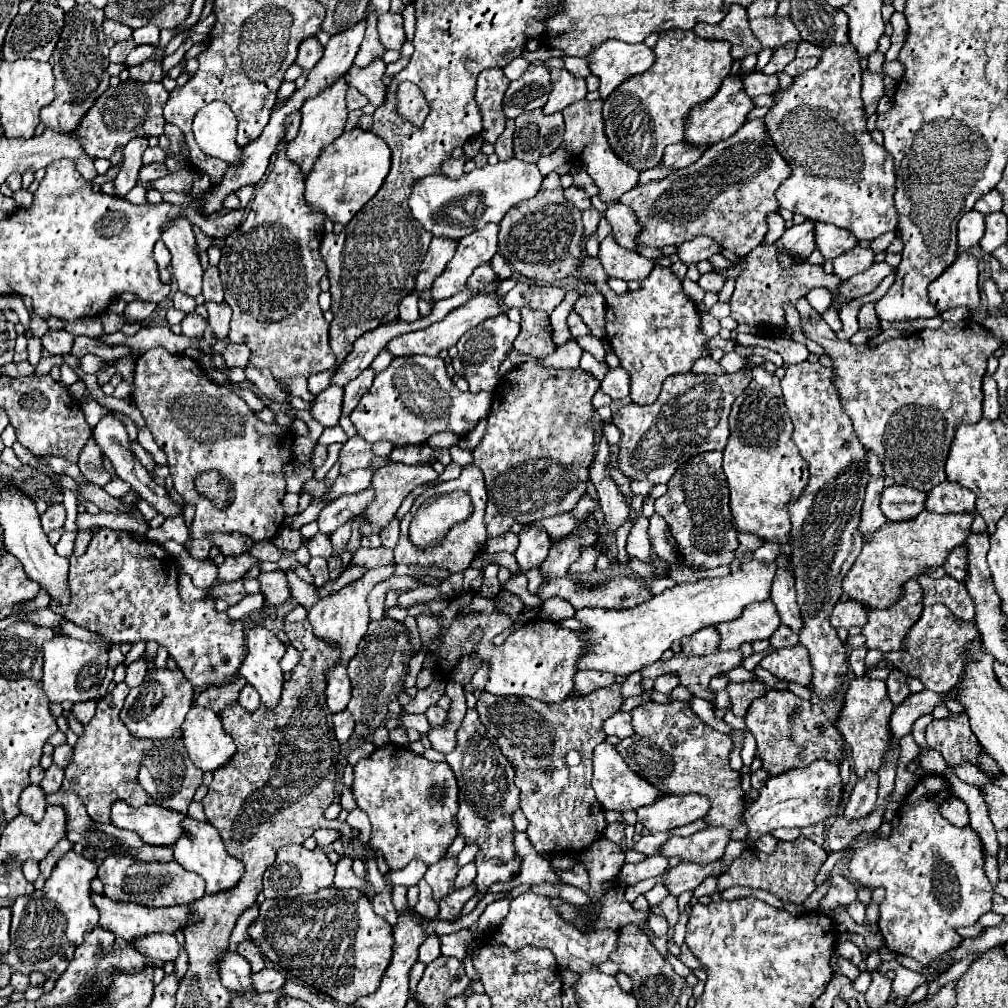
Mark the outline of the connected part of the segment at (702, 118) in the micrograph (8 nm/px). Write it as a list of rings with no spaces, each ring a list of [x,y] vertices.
[[[739,76],[737,78],[725,78],[721,88],[717,90],[717,94],[713,98],[691,108],[687,122],[685,122],[685,144],[713,146],[721,140],[731,138],[739,130],[739,126],[743,126],[749,110],[753,110],[753,104],[751,104],[749,96],[745,94]]]

